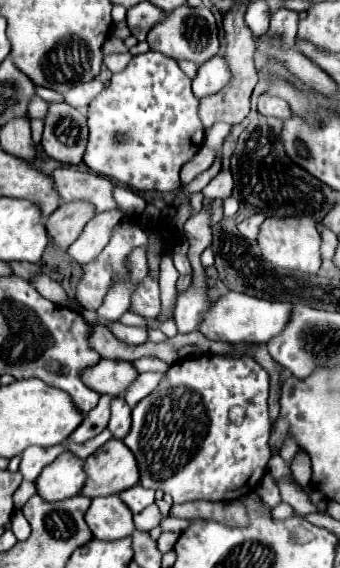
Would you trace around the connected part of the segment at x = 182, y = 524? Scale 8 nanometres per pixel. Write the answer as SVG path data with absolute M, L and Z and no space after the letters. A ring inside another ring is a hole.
M169 517L164 519L160 526L162 528L162 531L180 531L183 532L184 529L188 529L190 527L190 519L182 519L182 518L174 518Z

